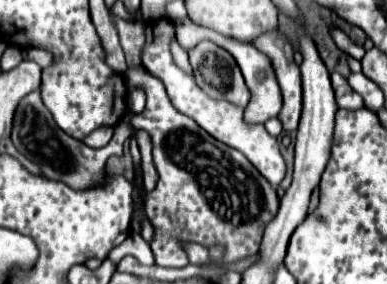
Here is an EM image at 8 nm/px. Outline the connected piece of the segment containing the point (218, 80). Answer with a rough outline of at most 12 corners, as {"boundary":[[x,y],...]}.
{"boundary":[[205,40],[191,48],[195,82],[243,106],[251,92],[233,56]]}

